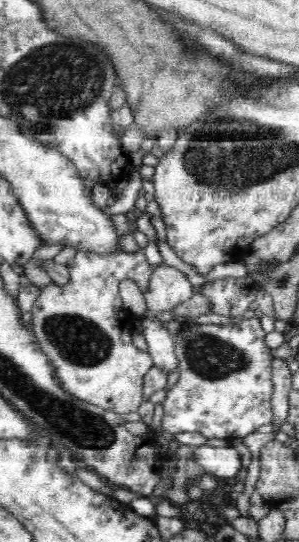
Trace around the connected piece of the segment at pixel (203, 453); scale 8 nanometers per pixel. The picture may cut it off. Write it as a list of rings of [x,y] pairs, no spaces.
[[[204,443],[193,447],[193,458],[204,470],[218,478],[232,481],[242,468],[237,449],[231,444],[225,447],[212,447]]]

